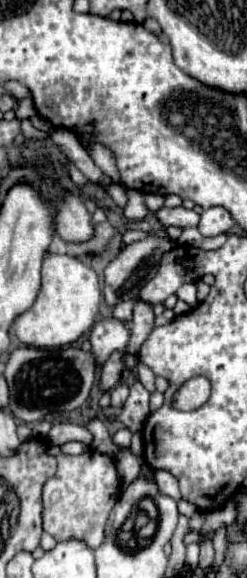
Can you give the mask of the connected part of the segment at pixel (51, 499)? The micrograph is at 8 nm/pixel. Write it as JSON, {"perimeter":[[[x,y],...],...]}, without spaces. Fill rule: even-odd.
{"perimeter":[[[94,449],[82,455],[62,453],[56,459],[58,459],[58,471],[52,479],[44,483],[44,489],[42,489],[44,531],[50,533],[56,541],[76,537],[76,539],[84,539],[90,547],[96,549],[104,539],[106,519],[120,491],[114,459]]]}

